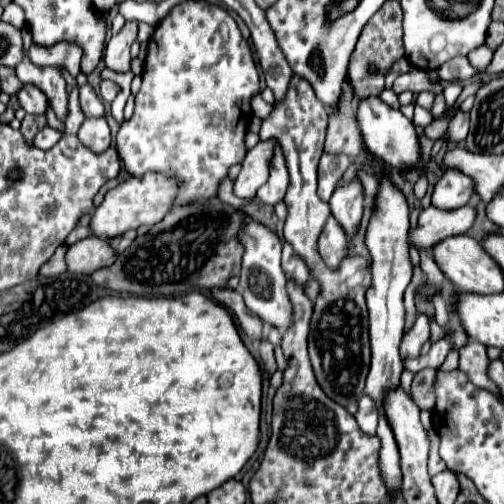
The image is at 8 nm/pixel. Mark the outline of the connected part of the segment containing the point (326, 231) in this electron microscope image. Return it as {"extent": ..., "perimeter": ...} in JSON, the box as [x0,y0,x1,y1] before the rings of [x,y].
{"extent":[318,217,346,269],"perimeter":[[[330,217],[326,221],[326,227],[322,229],[322,235],[318,237],[318,251],[324,259],[324,263],[330,269],[336,269],[340,265],[340,261],[346,255],[346,235],[342,231],[342,227],[338,227],[338,221],[334,217]]]}

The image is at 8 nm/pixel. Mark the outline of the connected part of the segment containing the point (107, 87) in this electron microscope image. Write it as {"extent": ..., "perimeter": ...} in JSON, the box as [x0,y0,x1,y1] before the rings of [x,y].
{"extent":[100,79,118,103],"perimeter":[[[108,79],[102,80],[102,83],[100,83],[100,97],[102,97],[104,101],[112,103],[114,97],[116,97],[116,93],[118,93],[116,83]]]}

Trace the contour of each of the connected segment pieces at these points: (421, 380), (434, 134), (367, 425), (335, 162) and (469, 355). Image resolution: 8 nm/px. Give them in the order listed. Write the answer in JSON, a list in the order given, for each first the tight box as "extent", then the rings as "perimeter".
[{"extent":[410,369,436,411],"perimeter":[[[422,369],[414,375],[410,393],[412,393],[412,401],[422,411],[432,411],[434,407],[434,393],[432,393],[434,377],[436,377],[436,369]]]},{"extent":[424,113,451,141],"perimeter":[[[445,113],[443,116],[444,117],[440,119],[433,120],[433,122],[425,128],[424,133],[429,139],[435,141],[441,138],[446,132],[451,116],[447,113]]]},{"extent":[356,395,378,435],"perimeter":[[[364,395],[358,401],[358,413],[356,413],[356,421],[360,425],[360,429],[368,435],[374,435],[376,427],[378,427],[378,407],[374,403],[374,399],[368,399],[368,395]]]},{"extent":[318,155,350,201],"perimeter":[[[322,155],[318,163],[318,197],[322,201],[328,201],[342,177],[342,173],[348,169],[350,159],[346,155]]]},{"extent":[460,341,498,393],"perimeter":[[[468,341],[462,349],[460,349],[460,371],[468,375],[468,379],[480,387],[480,389],[488,389],[498,393],[498,387],[494,383],[490,383],[486,369],[488,369],[490,359],[486,357],[486,345],[478,343],[478,341]]]}]

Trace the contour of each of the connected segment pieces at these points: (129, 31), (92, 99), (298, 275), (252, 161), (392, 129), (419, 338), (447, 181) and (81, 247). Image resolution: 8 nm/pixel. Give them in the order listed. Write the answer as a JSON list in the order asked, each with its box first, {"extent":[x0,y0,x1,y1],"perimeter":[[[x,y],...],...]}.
[{"extent":[104,21,136,73],"perimeter":[[[136,21],[124,25],[124,29],[114,35],[104,49],[104,63],[114,73],[130,73],[130,45],[136,41]]]},{"extent":[80,85,104,117],"perimeter":[[[82,85],[82,89],[80,89],[80,109],[86,117],[102,117],[104,115],[104,105],[90,85]]]},{"extent":[282,243,310,285],"perimeter":[[[284,243],[284,249],[282,249],[282,269],[284,269],[286,277],[294,279],[294,283],[298,283],[298,285],[302,285],[310,279],[308,267],[296,253],[292,253],[292,247],[288,243]]]},{"extent":[234,139,276,197],"perimeter":[[[276,139],[260,141],[254,149],[250,149],[246,153],[240,175],[234,181],[234,193],[238,197],[254,197],[258,187],[268,179],[270,151],[274,151],[274,143],[276,143]]]},{"extent":[356,99,422,169],"perimeter":[[[362,99],[358,103],[356,111],[358,111],[356,115],[358,115],[362,139],[364,139],[366,147],[370,149],[370,153],[374,153],[380,161],[384,161],[396,169],[414,167],[420,163],[420,159],[422,159],[420,143],[418,143],[418,135],[416,135],[416,129],[410,119],[406,119],[400,111],[388,107],[382,99]]]},{"extent":[400,315,430,359],"perimeter":[[[418,315],[414,327],[402,337],[402,345],[400,345],[400,355],[402,355],[402,359],[414,359],[414,357],[418,357],[422,345],[428,341],[428,337],[430,337],[428,317]]]},{"extent":[432,171,474,209],"perimeter":[[[444,171],[434,187],[432,205],[438,209],[458,209],[474,199],[474,179],[462,171]]]},{"extent":[66,237,116,275],"perimeter":[[[86,237],[70,245],[66,251],[66,265],[70,273],[90,275],[92,271],[112,265],[114,259],[116,259],[116,253],[108,245],[108,241],[100,237]]]}]

